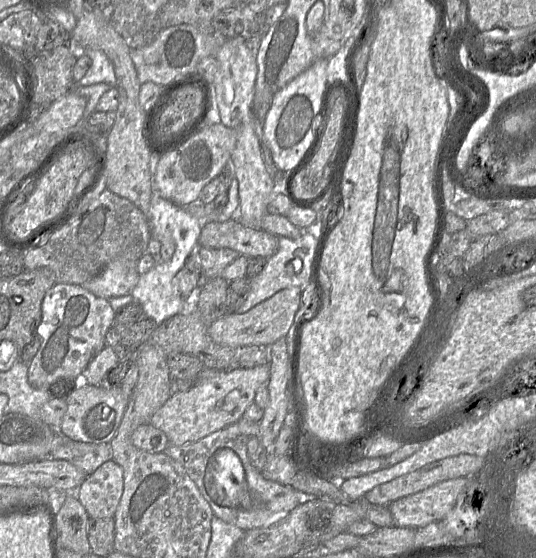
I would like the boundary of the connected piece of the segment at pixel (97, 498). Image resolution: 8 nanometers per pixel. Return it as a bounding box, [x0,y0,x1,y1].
[70,460,124,519]

